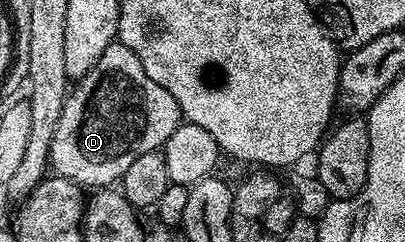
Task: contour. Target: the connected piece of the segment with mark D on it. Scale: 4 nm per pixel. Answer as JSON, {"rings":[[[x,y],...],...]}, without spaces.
{"rings":[[[113,43],[102,51],[102,59],[71,86],[64,99],[62,119],[58,119],[50,143],[51,172],[81,187],[111,186],[123,178],[126,167],[138,155],[163,147],[180,124],[182,114],[174,95],[146,75],[130,47]]]}

